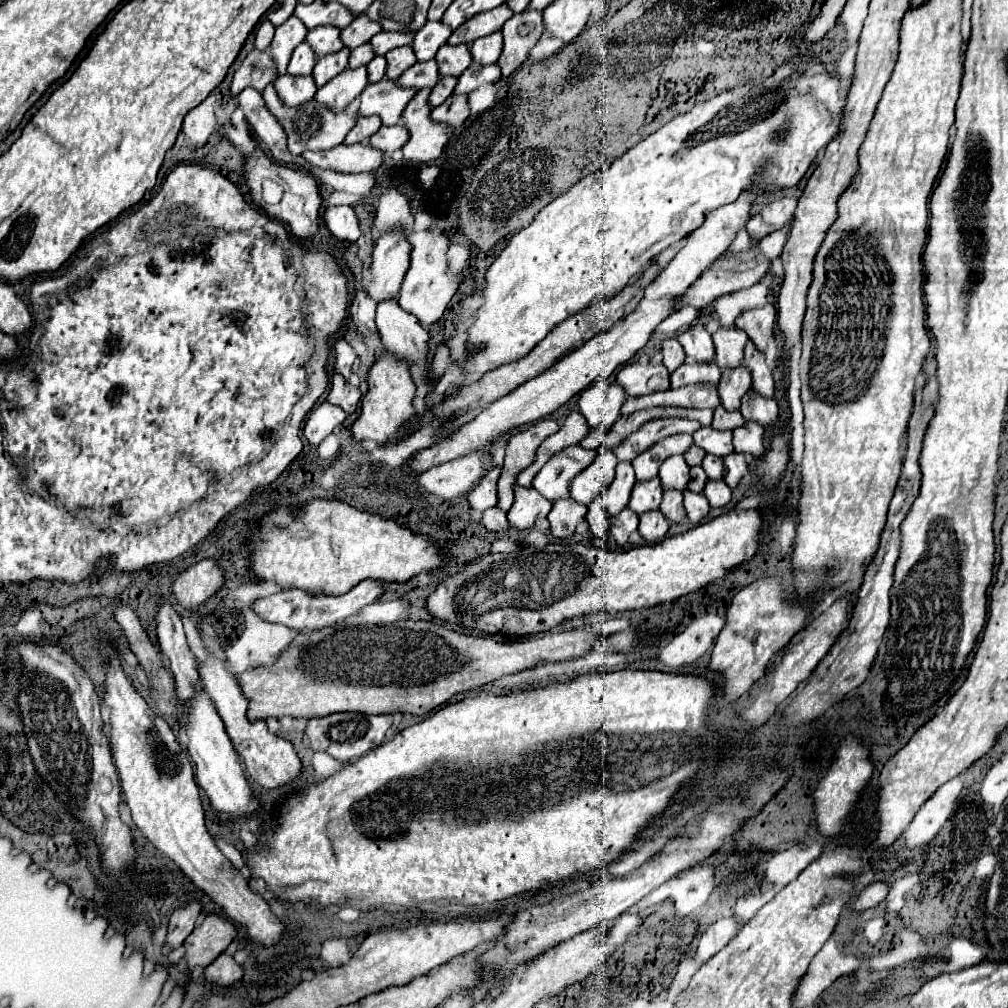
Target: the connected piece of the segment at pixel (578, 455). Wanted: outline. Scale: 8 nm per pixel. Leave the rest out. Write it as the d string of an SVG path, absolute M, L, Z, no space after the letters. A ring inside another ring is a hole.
M573 445L569 449L561 449L561 453L553 455L533 477L533 487L547 497L549 501L567 499L569 497L569 481L583 471L595 459L597 451L583 449L581 445Z

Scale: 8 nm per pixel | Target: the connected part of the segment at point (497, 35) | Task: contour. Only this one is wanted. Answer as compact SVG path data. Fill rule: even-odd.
M495 31L491 35L485 35L485 37L477 39L471 45L471 55L473 55L475 63L491 65L499 59L501 49L503 49L503 35L501 35L501 31Z

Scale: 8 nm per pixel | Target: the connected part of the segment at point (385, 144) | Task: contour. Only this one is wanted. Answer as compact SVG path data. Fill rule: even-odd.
M399 123L395 127L381 127L371 139L369 143L375 147L375 149L381 149L383 153L393 153L395 149L401 149L409 139L409 131Z

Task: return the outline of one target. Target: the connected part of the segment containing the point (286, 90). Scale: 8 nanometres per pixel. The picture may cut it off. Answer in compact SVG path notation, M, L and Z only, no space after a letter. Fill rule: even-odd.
M293 75L279 77L275 81L275 89L283 99L283 103L289 107L295 107L313 99L317 91L313 77L293 77Z

